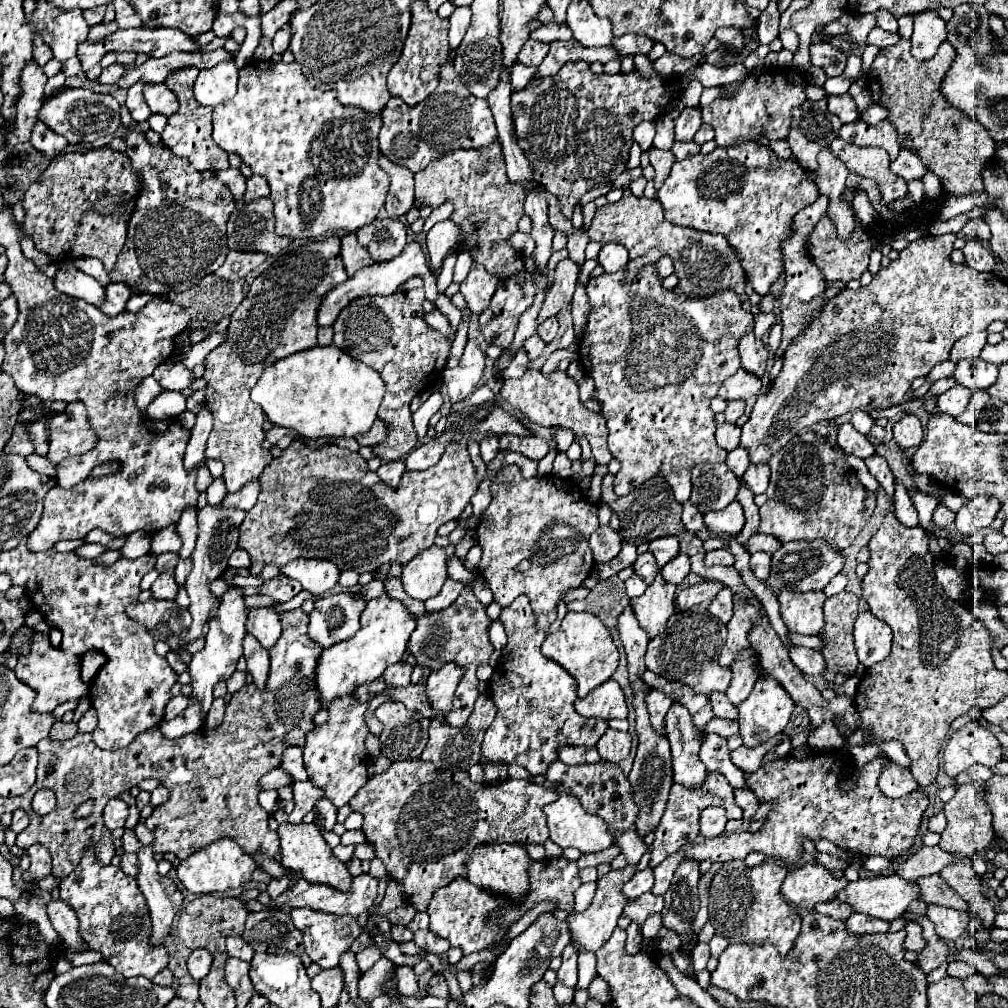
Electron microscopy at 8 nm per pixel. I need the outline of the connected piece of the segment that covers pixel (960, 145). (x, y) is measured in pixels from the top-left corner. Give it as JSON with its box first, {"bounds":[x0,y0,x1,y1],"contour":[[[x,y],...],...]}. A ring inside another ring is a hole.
{"bounds":[867,39,995,197],"contour":[[[899,39],[899,43],[883,47],[875,57],[871,73],[867,73],[873,103],[879,103],[889,111],[887,121],[895,125],[901,149],[915,149],[923,165],[927,165],[927,171],[933,171],[939,177],[947,195],[967,197],[983,193],[983,169],[987,163],[993,163],[995,141],[991,141],[991,135],[979,121],[967,117],[967,113],[959,113],[953,105],[947,105],[943,93],[939,93],[939,83],[943,83],[947,69],[955,61],[955,47],[945,41],[935,57],[925,61],[911,57],[909,47],[909,39]]]}

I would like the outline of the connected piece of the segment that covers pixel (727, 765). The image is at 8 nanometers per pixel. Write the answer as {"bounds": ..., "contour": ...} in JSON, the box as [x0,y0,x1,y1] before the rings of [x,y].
{"bounds":[699,733,745,789],"contour":[[[707,733],[703,737],[703,745],[701,745],[701,753],[699,753],[701,761],[707,767],[707,773],[721,773],[729,785],[733,789],[745,789],[745,775],[739,767],[735,767],[729,759],[729,749],[727,749],[727,741],[715,733]]]}

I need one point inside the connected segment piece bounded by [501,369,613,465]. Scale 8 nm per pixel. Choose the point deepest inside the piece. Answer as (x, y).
(552, 399)

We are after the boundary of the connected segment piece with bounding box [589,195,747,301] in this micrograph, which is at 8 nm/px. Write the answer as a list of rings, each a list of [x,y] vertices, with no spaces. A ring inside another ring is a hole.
[[[627,197],[619,203],[609,203],[601,209],[597,209],[589,237],[601,245],[607,243],[619,243],[625,245],[629,251],[629,259],[645,255],[649,249],[659,249],[665,255],[669,255],[675,261],[675,275],[679,277],[677,287],[673,293],[677,297],[713,297],[715,293],[721,293],[721,289],[731,289],[739,295],[741,301],[747,299],[743,287],[745,287],[745,273],[739,265],[739,255],[723,235],[713,233],[699,233],[691,227],[677,227],[665,221],[663,207],[657,199],[647,197]]]

